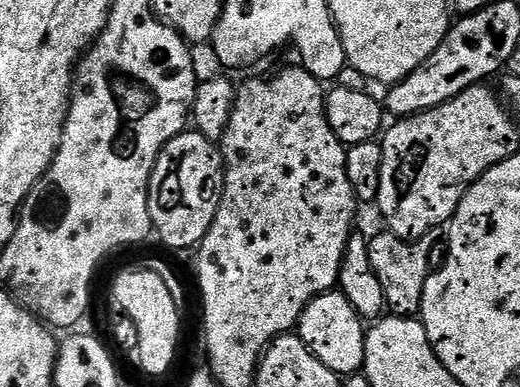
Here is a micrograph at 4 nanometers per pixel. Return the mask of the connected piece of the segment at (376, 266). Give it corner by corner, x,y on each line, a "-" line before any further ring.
382,229
379,235
369,236
368,261
372,261
372,273
376,273
376,278
384,289
386,306
393,314
414,317
421,312
424,285
432,270
430,254
438,243
438,237
438,231
429,231
419,239
401,239
389,229

